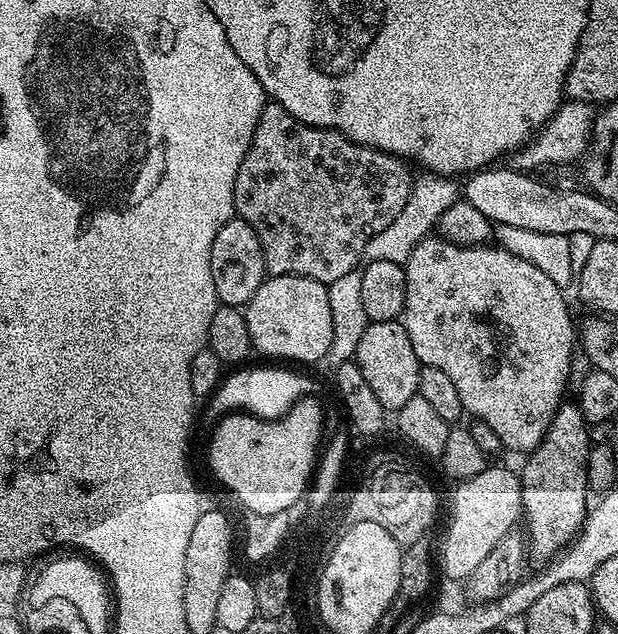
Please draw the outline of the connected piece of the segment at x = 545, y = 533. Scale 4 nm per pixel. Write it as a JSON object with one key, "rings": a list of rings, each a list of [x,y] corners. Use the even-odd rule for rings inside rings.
{"rings":[[[564,402],[555,411],[555,417],[543,441],[526,457],[527,465],[524,466],[523,472],[521,471],[521,516],[525,524],[527,520],[527,555],[532,565],[550,565],[578,536],[584,522],[587,521],[588,427],[578,403]]]}

